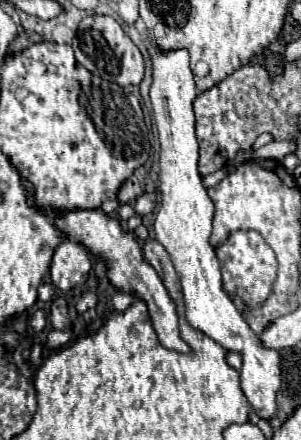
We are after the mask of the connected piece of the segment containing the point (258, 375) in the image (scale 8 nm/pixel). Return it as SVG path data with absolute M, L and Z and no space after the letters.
M150 47L152 53L152 65L154 65L154 83L150 87L150 101L154 107L154 121L158 127L160 135L160 193L162 193L162 203L154 219L154 233L156 241L164 245L168 251L174 269L180 277L180 287L184 293L184 315L186 321L206 333L210 339L220 343L226 351L236 351L242 355L242 371L240 371L240 387L252 405L252 409L262 417L270 419L276 413L276 393L280 389L282 377L280 377L280 355L276 349L264 347L260 337L250 329L250 325L244 321L242 313L234 307L232 299L224 293L222 289L222 277L220 277L220 265L214 253L214 247L208 243L210 233L212 233L212 217L214 217L214 205L206 193L206 187L202 185L202 175L198 173L198 141L194 135L194 111L192 103L196 99L196 85L194 85L194 75L188 65L188 51L178 49L178 51L168 51L162 53L160 49Z

